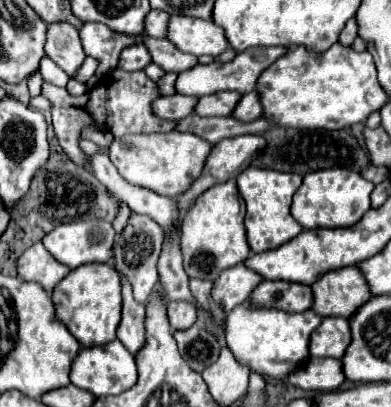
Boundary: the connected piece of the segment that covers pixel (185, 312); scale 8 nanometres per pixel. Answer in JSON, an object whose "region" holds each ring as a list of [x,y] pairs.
{"region":[[[170,302],[168,304],[168,320],[172,330],[190,328],[196,322],[196,310],[188,302]]]}

